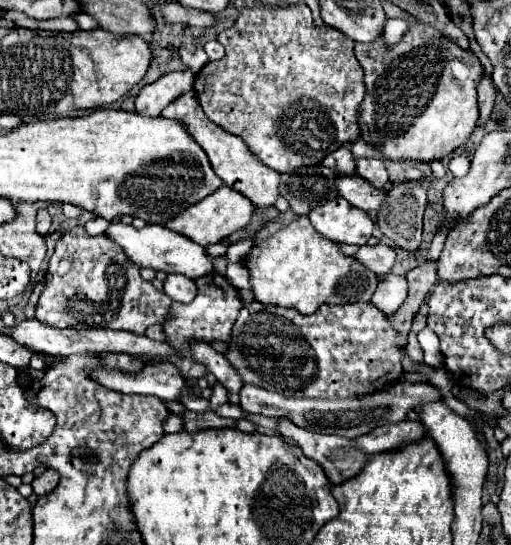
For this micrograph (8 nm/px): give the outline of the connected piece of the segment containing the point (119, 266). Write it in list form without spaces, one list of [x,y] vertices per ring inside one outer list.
[[[81,226],[63,234],[55,246],[45,274],[45,288],[37,302],[35,318],[55,328],[113,328],[145,334],[151,324],[163,324],[171,298],[145,282],[139,266],[105,234],[89,236]]]

